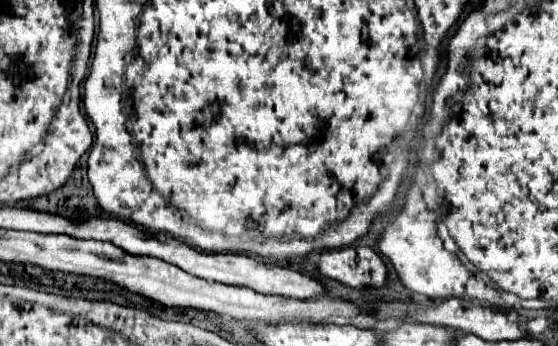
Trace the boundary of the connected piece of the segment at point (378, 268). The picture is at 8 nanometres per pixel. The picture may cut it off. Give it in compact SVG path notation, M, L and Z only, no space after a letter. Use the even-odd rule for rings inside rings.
M343 247L321 251L315 265L321 275L355 289L381 287L387 283L385 263L369 247Z

